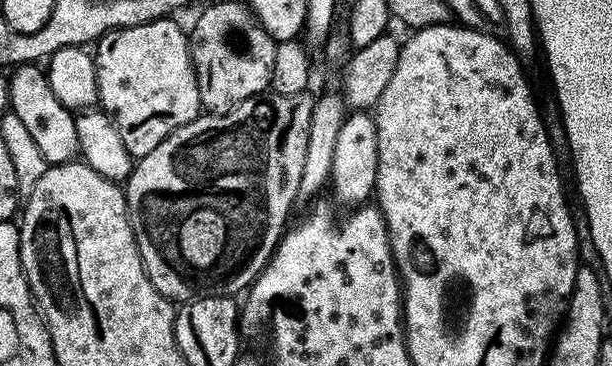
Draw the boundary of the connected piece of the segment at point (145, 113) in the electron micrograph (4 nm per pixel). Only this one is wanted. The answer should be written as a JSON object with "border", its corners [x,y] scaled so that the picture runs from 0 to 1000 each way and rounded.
{"border":[[[283,52],[181,79],[165,93],[157,123],[152,169],[158,270],[188,336],[212,429],[229,434],[253,413],[273,369],[312,336],[330,306],[325,227],[309,153],[309,101]]]}

